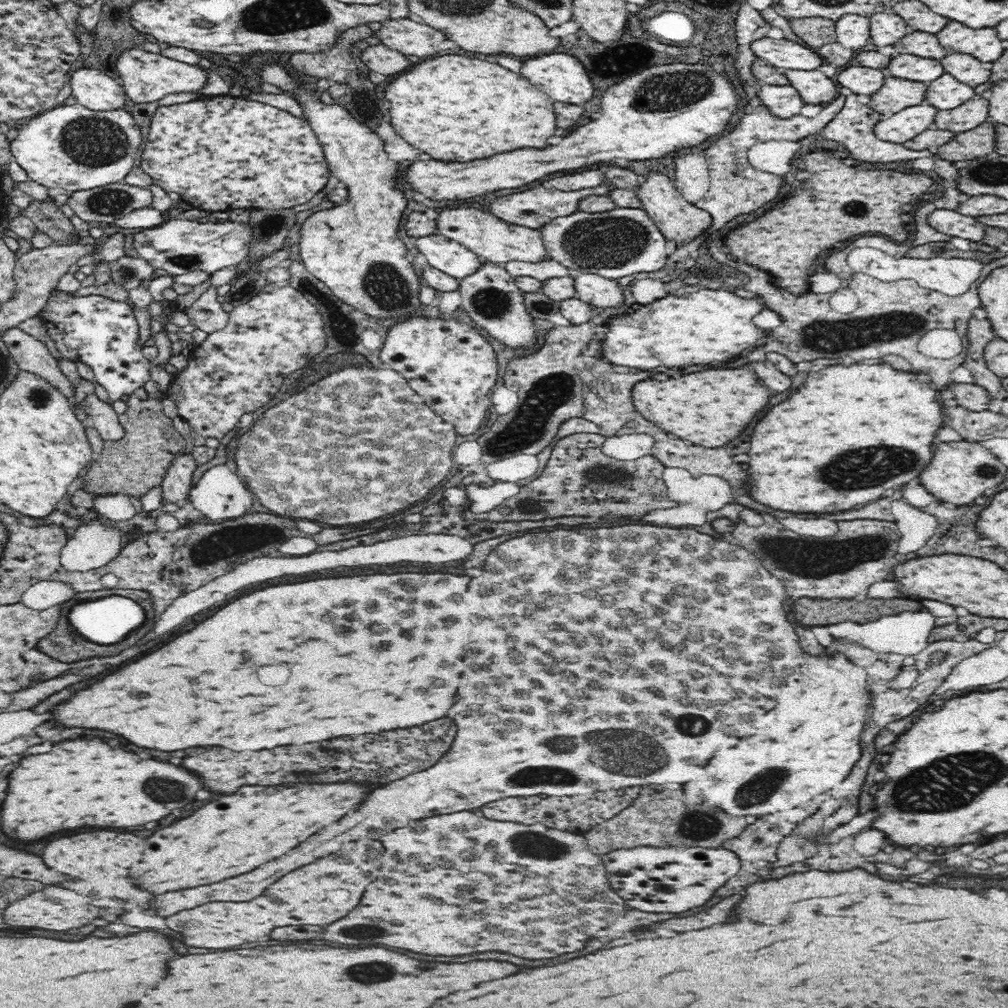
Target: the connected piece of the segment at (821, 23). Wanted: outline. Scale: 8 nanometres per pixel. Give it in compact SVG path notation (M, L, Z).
M822 17L791 19L794 34L797 34L808 47L819 49L821 46L837 41L835 21Z

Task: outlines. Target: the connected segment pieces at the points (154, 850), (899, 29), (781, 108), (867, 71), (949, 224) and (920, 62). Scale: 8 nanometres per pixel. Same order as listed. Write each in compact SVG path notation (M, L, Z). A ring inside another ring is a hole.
M294 784L294 786L242 786L230 796L220 796L218 800L198 808L192 816L178 820L176 824L156 830L146 842L148 848L142 856L142 862L132 868L130 882L154 896L168 890L184 890L224 878L234 878L258 868L272 858L286 854L286 850L304 842L310 834L322 826L340 820L350 808L360 804L368 794L364 784Z
M881 12L869 16L870 46L888 46L898 42L913 29L894 12Z
M760 83L757 95L760 102L767 108L767 112L778 118L788 119L800 115L800 108L805 105L797 90L789 84Z
M853 64L840 69L837 73L837 82L857 95L874 94L882 86L884 79L881 70Z
M938 209L928 215L928 222L944 234L980 242L985 235L985 224L977 217L963 215L958 210Z
M899 54L888 63L888 72L893 77L906 80L932 82L945 73L940 60L920 58L913 54Z

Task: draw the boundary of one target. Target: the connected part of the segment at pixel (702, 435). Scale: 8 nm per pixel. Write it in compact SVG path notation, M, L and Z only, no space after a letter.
M744 366L702 370L682 378L668 378L664 382L642 380L632 388L631 397L639 414L660 430L698 446L720 448L736 438L766 408L770 390L752 370Z

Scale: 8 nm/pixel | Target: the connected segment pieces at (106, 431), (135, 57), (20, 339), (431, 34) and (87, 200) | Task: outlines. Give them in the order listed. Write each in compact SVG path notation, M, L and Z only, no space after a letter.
M90 394L82 402L83 408L92 418L94 429L104 440L120 440L124 436L124 427L118 414L108 401L102 401L96 394Z
M141 47L126 48L122 54L120 54L116 69L118 71L119 83L124 87L126 96L130 104L142 104L142 102L154 102L164 98L166 94L172 94L176 92L199 92L206 82L206 72L199 65L186 64L173 58L166 58L161 53L152 53L144 51Z
M18 327L6 330L1 338L6 342L8 351L18 363L20 370L46 379L69 399L75 395L71 380L61 371L58 361L51 356L48 348L40 340L22 332Z
M410 18L390 19L378 31L381 42L403 55L434 56L446 38L443 32Z
M124 182L77 190L71 192L67 200L75 214L92 225L97 222L112 223L133 210L147 207L151 202L150 189Z

